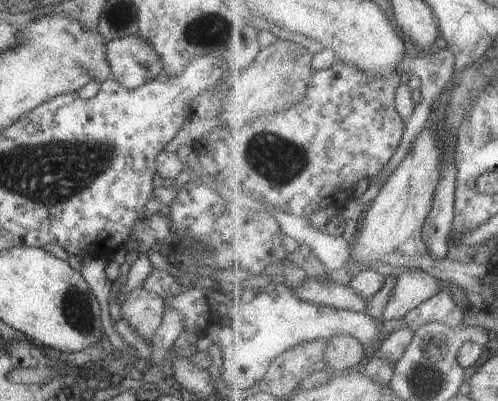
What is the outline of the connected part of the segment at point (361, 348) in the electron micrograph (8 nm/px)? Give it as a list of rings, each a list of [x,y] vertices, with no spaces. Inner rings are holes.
[[[337,335],[329,340],[326,359],[336,370],[351,372],[366,357],[366,345],[355,335]]]

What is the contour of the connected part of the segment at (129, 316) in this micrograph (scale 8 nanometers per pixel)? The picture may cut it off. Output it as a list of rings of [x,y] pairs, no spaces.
[[[133,289],[120,296],[122,317],[136,333],[150,344],[165,314],[165,302],[158,294]]]

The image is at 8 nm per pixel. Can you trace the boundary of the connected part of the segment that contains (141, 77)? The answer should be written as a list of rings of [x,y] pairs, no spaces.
[[[138,35],[108,41],[105,48],[113,79],[126,89],[139,88],[163,74],[158,54]]]

